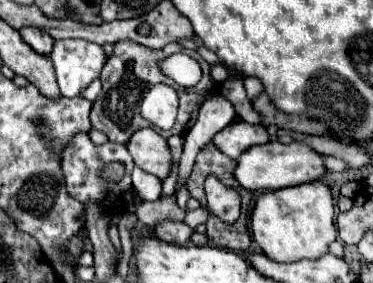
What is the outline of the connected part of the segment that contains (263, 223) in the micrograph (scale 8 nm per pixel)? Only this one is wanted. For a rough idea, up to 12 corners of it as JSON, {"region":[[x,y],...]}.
{"region":[[330,188],[266,192],[252,236],[274,262],[316,260],[336,240]]}

